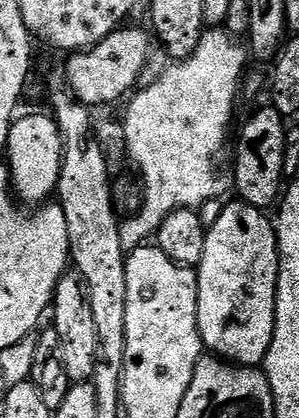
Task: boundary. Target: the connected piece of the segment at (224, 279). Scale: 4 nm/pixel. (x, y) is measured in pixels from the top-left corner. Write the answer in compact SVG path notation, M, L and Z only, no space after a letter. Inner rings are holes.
M234 200L215 222L215 230L208 233L209 266L211 262L211 294L200 293L197 300L197 324L204 347L212 355L240 366L258 367L269 352L275 331L275 297L279 279L279 245L272 219L242 200Z

